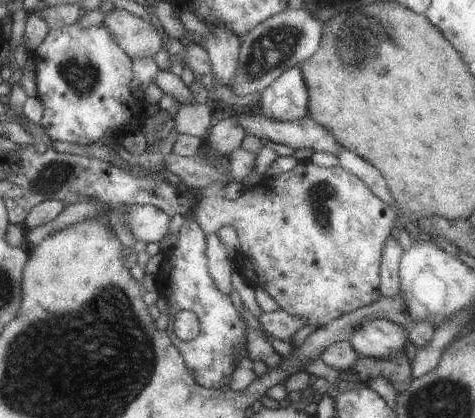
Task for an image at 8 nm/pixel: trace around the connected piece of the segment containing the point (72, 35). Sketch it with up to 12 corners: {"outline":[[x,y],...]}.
{"outline":[[102,23],[34,48],[38,125],[82,146],[138,131],[132,60]]}

